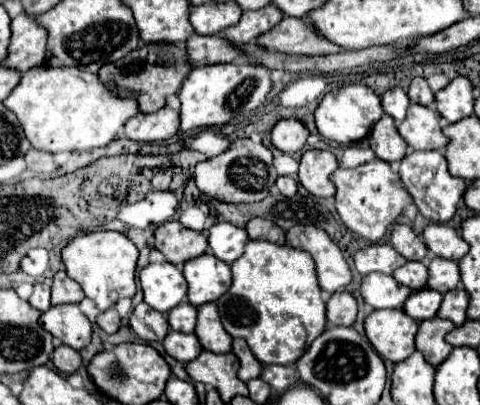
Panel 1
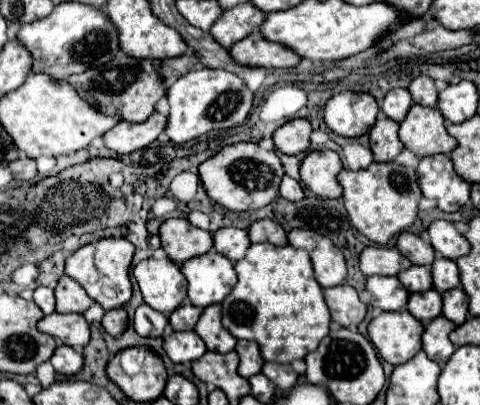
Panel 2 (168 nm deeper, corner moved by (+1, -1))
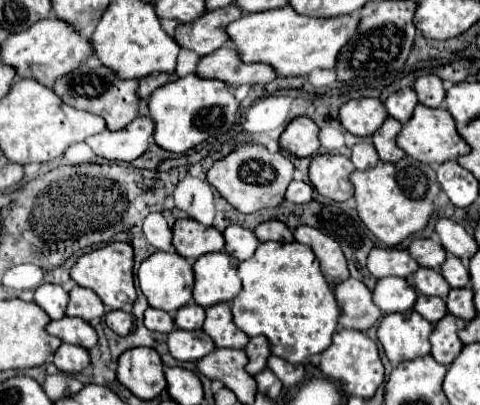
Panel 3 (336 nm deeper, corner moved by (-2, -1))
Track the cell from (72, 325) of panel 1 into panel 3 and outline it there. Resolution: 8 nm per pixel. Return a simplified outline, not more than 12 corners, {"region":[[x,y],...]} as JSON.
{"region":[[81,318],[49,322],[47,332],[67,344],[93,348],[97,332]]}

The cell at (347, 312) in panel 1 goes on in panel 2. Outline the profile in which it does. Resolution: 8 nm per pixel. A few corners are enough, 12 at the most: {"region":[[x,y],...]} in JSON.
{"region":[[348,284],[326,288],[332,320],[358,326],[366,304]]}

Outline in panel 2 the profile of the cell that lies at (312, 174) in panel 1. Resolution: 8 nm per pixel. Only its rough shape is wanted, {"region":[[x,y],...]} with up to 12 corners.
{"region":[[334,150],[302,160],[300,180],[320,198],[340,198]]}

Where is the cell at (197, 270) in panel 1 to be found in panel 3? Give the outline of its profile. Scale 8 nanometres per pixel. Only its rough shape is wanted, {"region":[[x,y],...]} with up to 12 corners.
{"region":[[211,252],[193,264],[193,300],[203,308],[241,292],[239,260]]}

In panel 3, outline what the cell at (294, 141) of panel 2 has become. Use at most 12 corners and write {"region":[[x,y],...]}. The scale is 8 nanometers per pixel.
{"region":[[299,116],[281,134],[281,148],[297,158],[319,150],[317,124]]}

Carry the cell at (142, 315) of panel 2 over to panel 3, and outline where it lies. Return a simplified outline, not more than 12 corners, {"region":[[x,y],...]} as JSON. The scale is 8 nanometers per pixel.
{"region":[[157,308],[145,310],[145,326],[169,334],[173,318]]}

